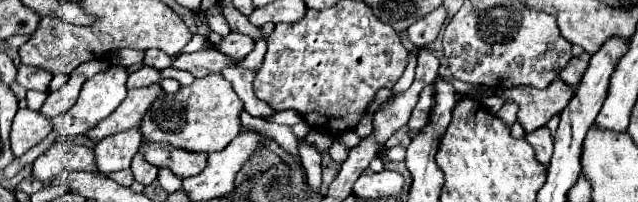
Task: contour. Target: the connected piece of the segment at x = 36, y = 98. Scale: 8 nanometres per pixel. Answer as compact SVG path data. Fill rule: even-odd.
M27 91L27 107L29 109L41 109L47 99L47 93L43 91Z

